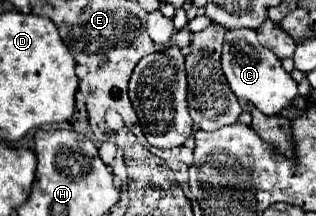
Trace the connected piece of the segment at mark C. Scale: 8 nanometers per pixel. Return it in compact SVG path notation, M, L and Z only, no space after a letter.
M231 29L225 33L221 69L229 81L229 87L241 101L253 103L265 115L277 115L281 109L291 105L291 99L297 97L297 83L281 67L281 61L257 41L253 29Z

